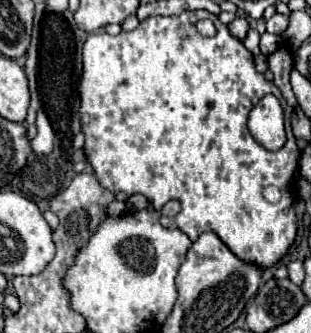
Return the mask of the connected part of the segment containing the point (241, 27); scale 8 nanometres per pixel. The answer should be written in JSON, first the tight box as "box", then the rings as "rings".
{"box":[228,16,250,40],"rings":[[[236,16],[236,18],[228,24],[228,28],[230,28],[230,32],[232,32],[236,38],[244,40],[246,34],[248,34],[248,30],[250,30],[250,24],[248,24],[248,20],[246,20],[244,16]]]}

